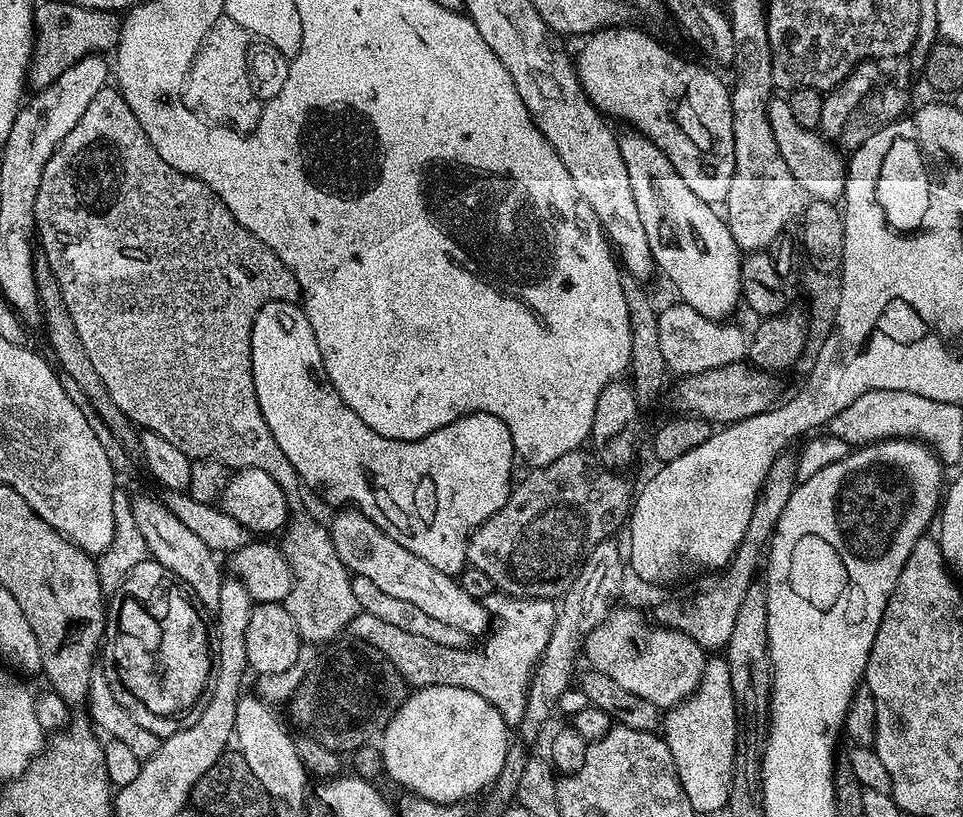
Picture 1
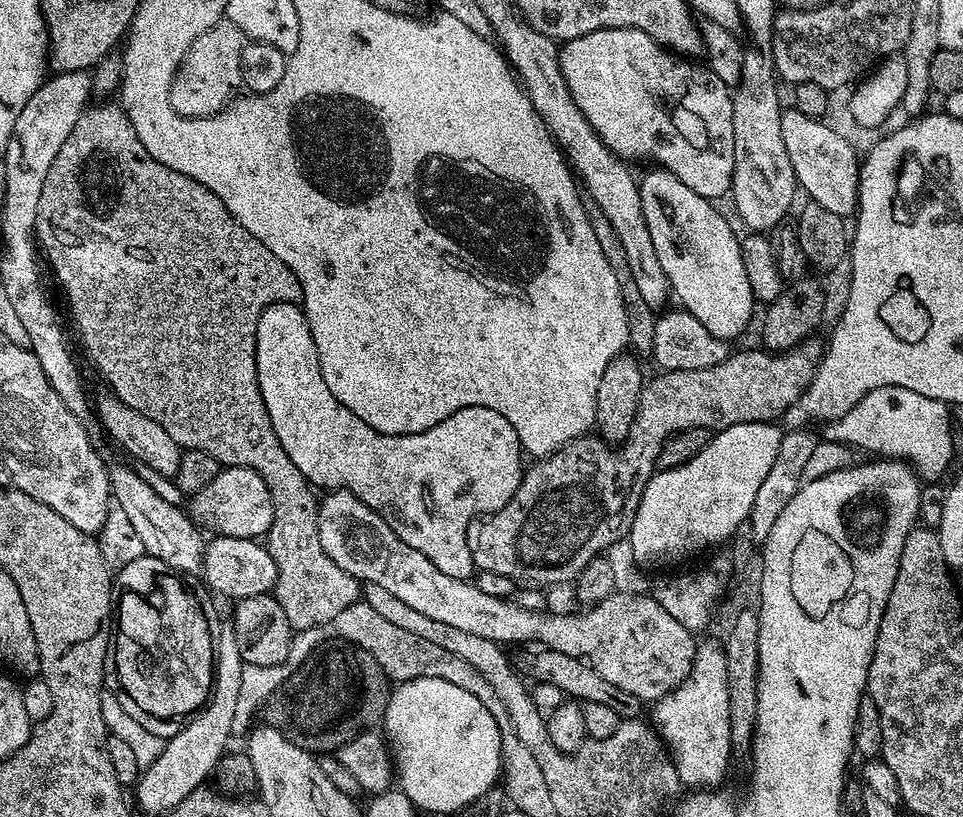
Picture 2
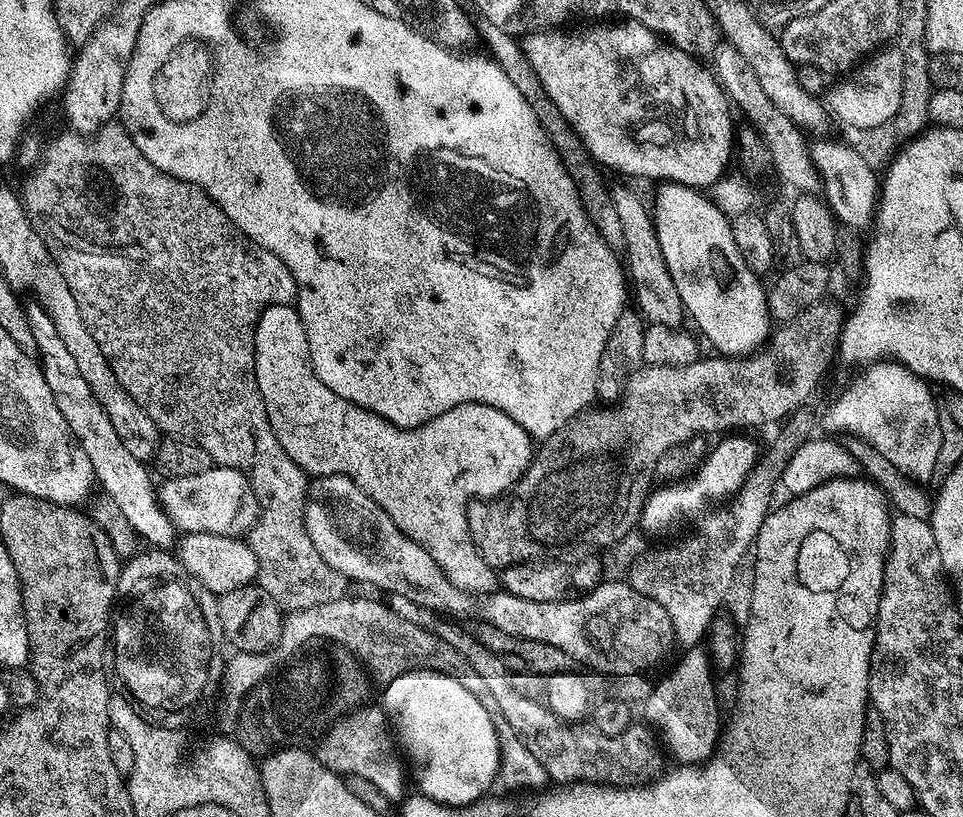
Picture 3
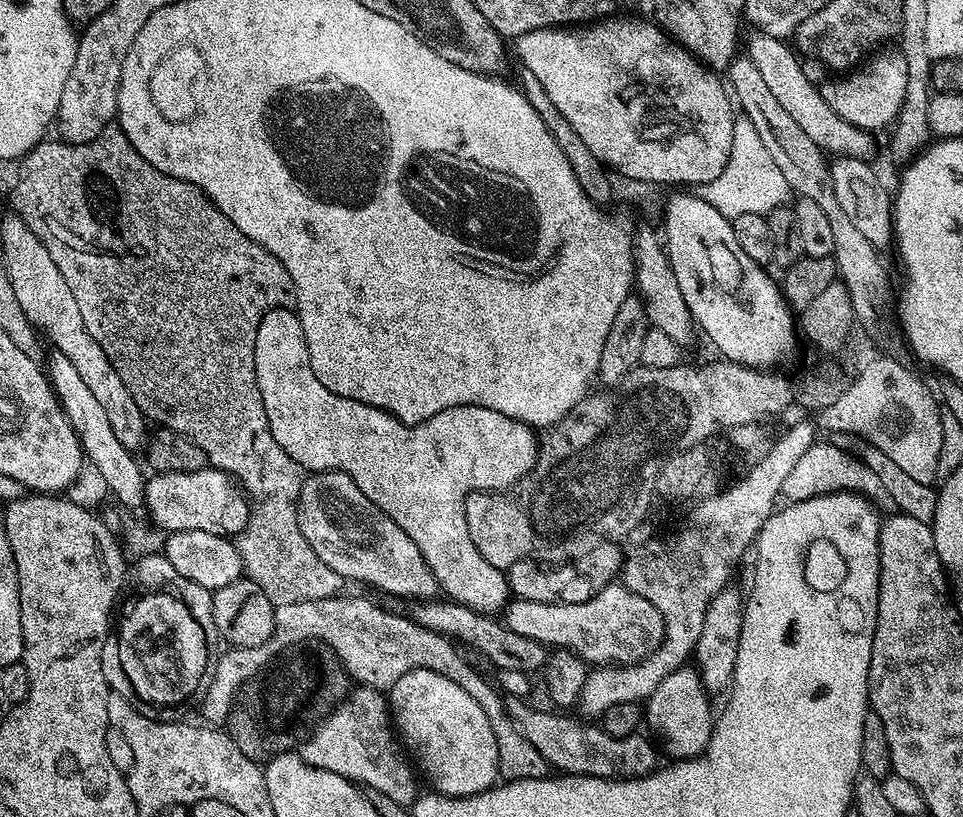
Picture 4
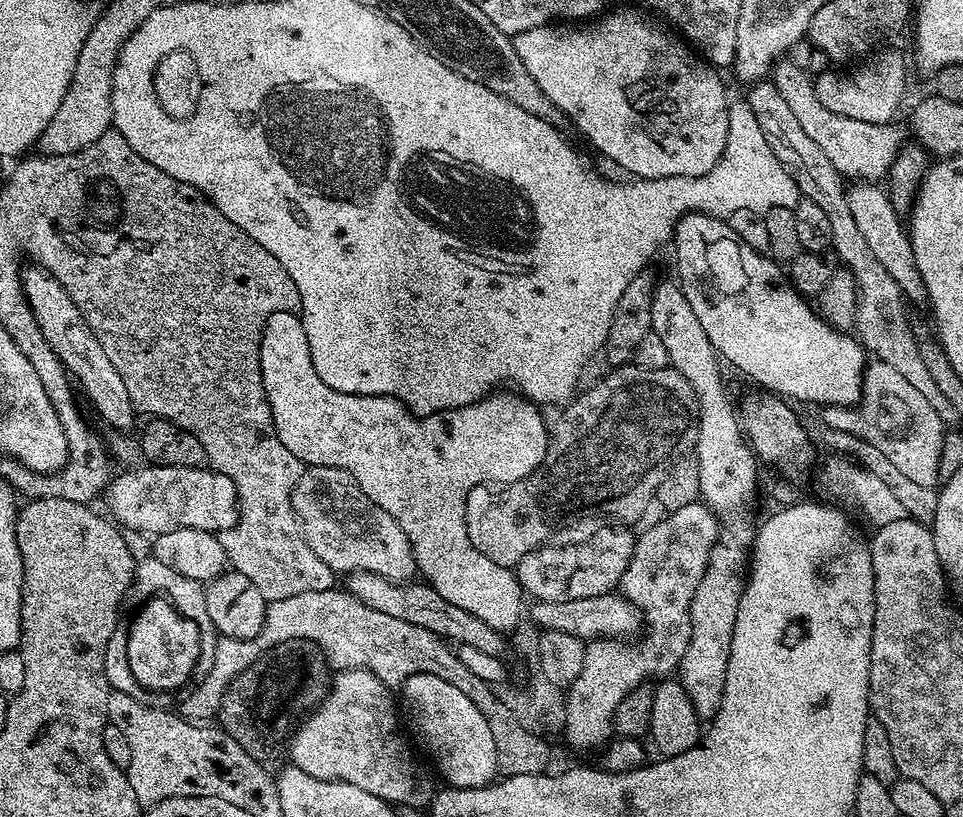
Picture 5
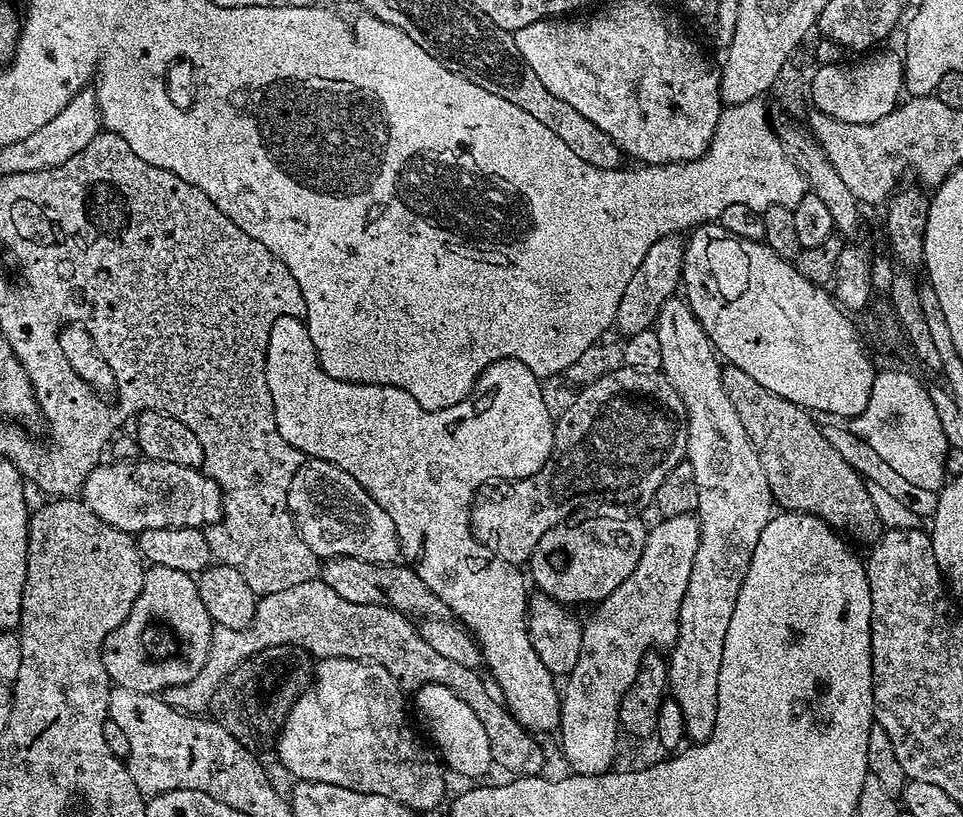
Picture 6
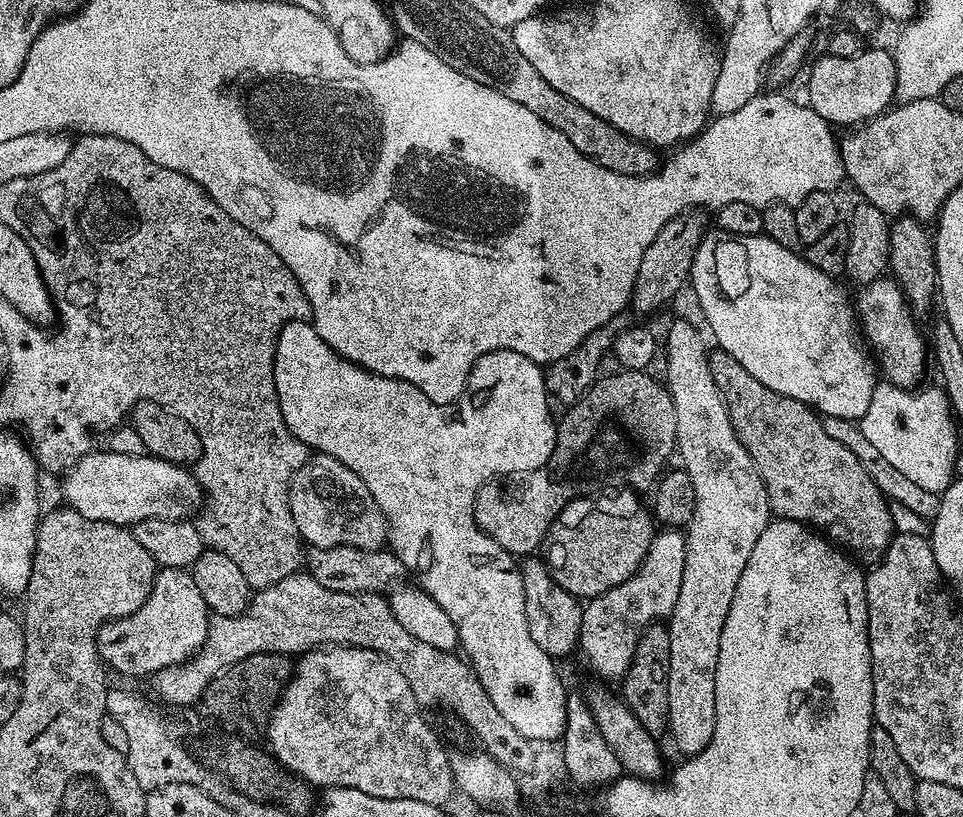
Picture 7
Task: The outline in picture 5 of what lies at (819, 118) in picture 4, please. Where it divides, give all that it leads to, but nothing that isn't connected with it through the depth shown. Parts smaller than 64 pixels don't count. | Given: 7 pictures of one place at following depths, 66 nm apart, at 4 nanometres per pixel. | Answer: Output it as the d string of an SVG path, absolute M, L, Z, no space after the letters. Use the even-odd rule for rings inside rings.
M788 58L781 59L773 67L770 79L776 85L778 94L790 106L791 112L798 117L802 131L830 158L830 166L838 170L841 176L849 181L876 182L887 177L894 158L906 137L895 128L895 123L875 124L874 122L858 122L858 118L846 118L846 114L834 114L834 110L826 110L816 97L816 85L803 67L791 64Z

